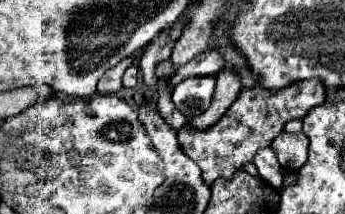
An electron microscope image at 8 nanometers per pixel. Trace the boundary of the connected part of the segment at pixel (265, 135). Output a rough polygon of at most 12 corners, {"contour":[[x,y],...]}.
{"contour":[[306,80],[240,92],[206,130],[178,142],[212,186],[244,170],[284,124],[326,100]]}

